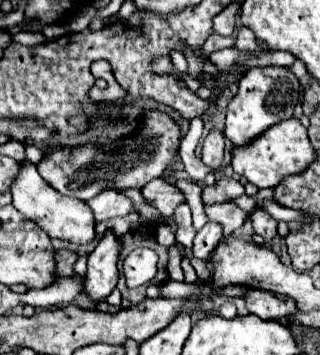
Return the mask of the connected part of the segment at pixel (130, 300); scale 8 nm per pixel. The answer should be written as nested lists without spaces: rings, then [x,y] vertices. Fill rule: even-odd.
[[[125,276],[119,278],[117,288],[119,288],[121,294],[123,294],[123,304],[121,304],[119,308],[127,308],[127,306],[139,304],[141,300],[145,300],[145,290],[127,290],[127,286],[125,286]]]

